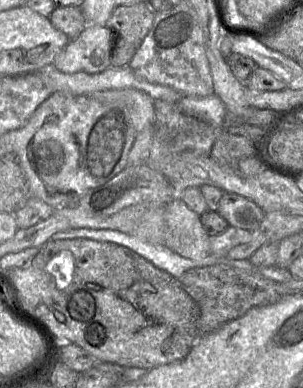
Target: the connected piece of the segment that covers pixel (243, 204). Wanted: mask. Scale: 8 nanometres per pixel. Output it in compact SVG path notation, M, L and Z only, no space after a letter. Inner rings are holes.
M224 192L216 212L231 227L254 232L262 223L265 213L252 200L236 194Z

